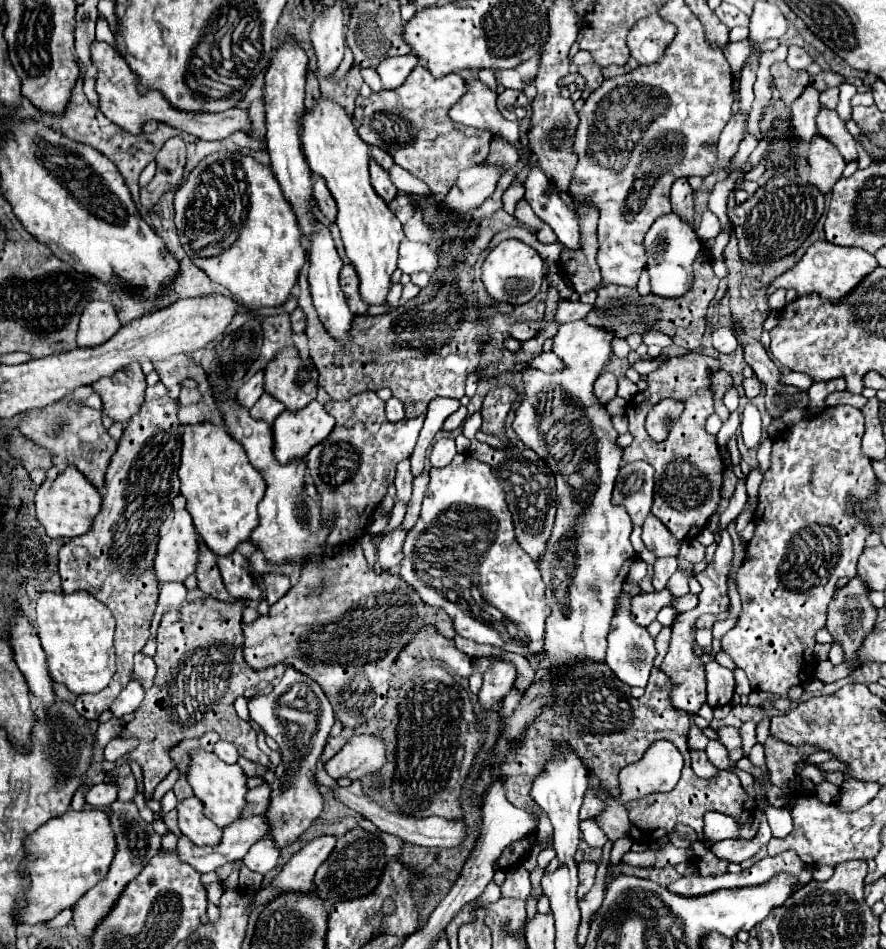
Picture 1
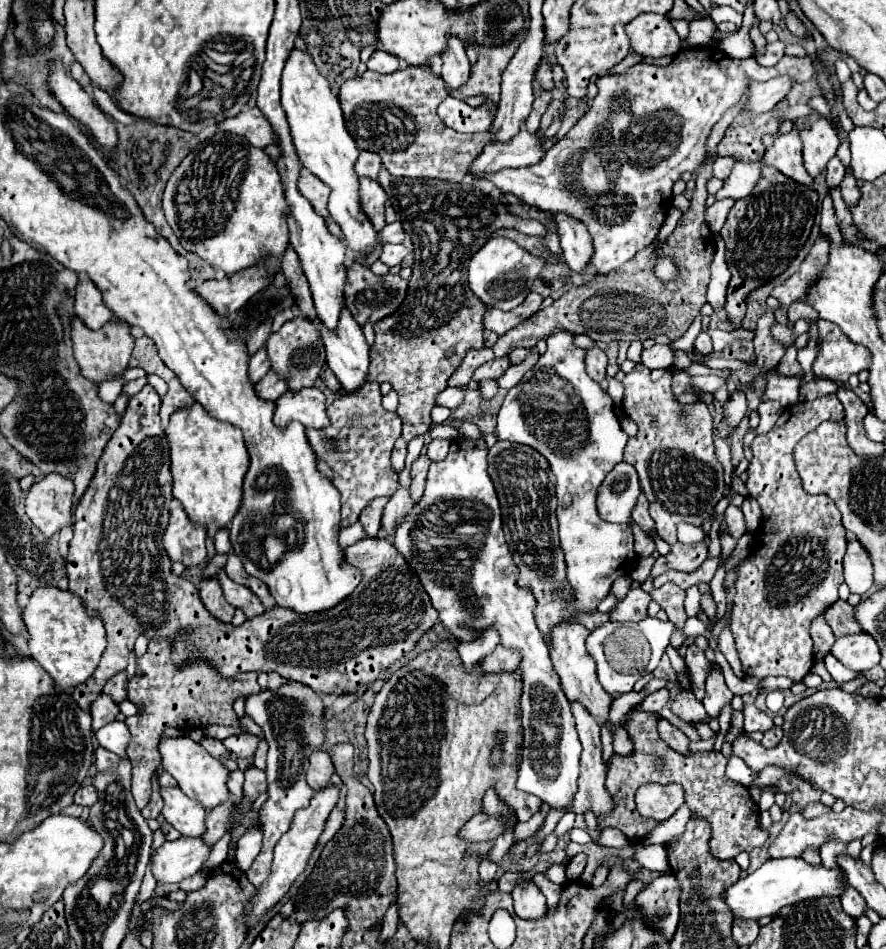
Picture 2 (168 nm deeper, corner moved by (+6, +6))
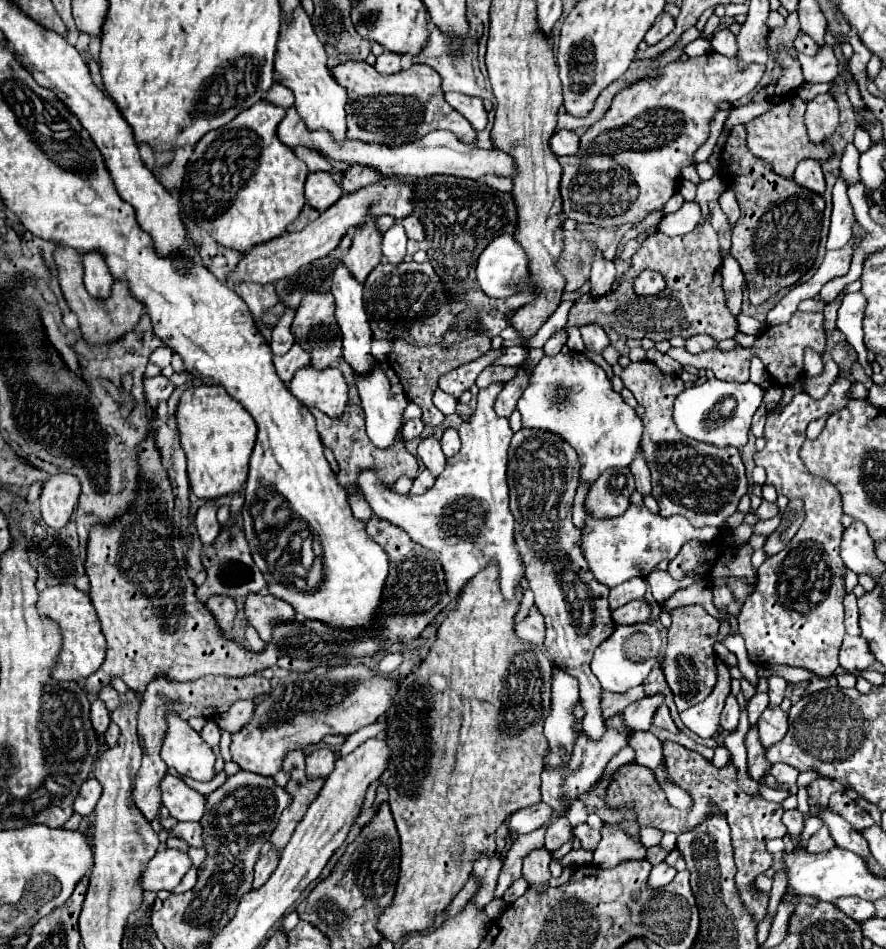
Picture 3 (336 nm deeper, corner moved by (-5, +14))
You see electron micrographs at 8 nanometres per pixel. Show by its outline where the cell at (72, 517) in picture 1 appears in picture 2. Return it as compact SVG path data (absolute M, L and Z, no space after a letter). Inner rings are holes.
M48 474L28 490L26 514L44 536L54 536L72 524L72 498L72 480L60 474Z

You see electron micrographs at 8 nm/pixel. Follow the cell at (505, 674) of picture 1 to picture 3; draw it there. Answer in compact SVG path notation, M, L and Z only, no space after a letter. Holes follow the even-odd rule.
M531 608L527 618L515 626L515 634L525 642L541 646L545 638L545 622L543 622L541 612L537 608Z

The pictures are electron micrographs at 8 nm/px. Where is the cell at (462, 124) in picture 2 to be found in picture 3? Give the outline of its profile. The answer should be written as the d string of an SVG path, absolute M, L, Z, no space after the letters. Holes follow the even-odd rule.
M447 92L445 100L459 112L463 114L475 130L483 130L487 124L487 110L483 108L483 100L481 98L473 98L473 96L465 96L465 94L455 94L455 92Z

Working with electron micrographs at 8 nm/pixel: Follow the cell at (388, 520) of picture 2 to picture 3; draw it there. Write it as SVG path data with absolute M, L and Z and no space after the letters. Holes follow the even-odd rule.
M423 470L415 480L413 480L413 486L409 490L409 494L425 494L435 482L435 476L429 472L429 470Z

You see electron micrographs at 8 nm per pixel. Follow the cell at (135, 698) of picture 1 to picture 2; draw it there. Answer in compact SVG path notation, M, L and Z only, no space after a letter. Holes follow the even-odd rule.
M100 694L92 704L90 704L90 714L92 714L92 730L100 730L102 726L114 722L116 714L118 714L118 704L112 702L110 696Z

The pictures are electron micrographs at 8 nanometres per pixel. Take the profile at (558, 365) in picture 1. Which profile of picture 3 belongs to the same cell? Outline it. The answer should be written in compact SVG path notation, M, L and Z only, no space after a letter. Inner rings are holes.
M509 346L507 350L505 350L505 354L495 362L495 364L505 364L505 366L521 366L523 362L525 362L525 358L527 358L527 348L523 348L523 346Z

